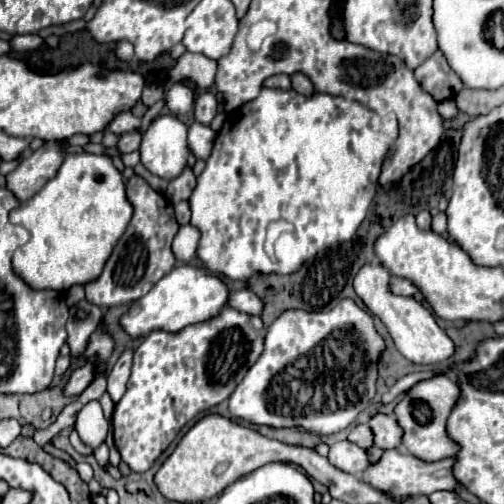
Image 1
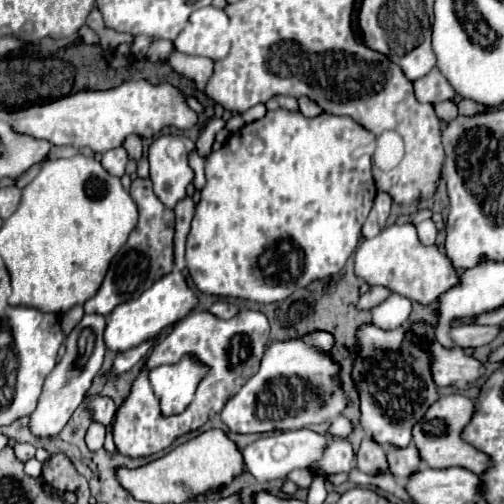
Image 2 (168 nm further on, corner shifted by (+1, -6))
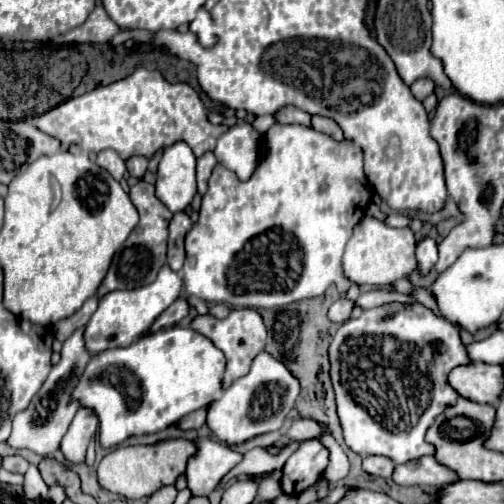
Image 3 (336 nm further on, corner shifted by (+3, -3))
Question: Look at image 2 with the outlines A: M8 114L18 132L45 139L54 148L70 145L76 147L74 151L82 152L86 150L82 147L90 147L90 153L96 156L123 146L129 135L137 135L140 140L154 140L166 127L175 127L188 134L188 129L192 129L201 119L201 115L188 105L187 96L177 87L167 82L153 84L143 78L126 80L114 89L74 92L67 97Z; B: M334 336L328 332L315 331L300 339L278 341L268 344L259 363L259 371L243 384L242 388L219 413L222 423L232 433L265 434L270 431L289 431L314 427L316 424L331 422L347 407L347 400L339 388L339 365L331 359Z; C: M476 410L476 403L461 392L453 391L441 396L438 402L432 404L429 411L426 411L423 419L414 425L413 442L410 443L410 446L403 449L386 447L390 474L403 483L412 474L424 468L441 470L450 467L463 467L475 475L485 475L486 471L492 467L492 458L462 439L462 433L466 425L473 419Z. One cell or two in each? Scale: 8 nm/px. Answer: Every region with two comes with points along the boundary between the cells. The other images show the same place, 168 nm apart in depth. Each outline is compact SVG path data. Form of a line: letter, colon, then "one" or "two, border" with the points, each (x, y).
A: one
B: one
C: two, border (413, 442), (420, 458), (427, 467)

